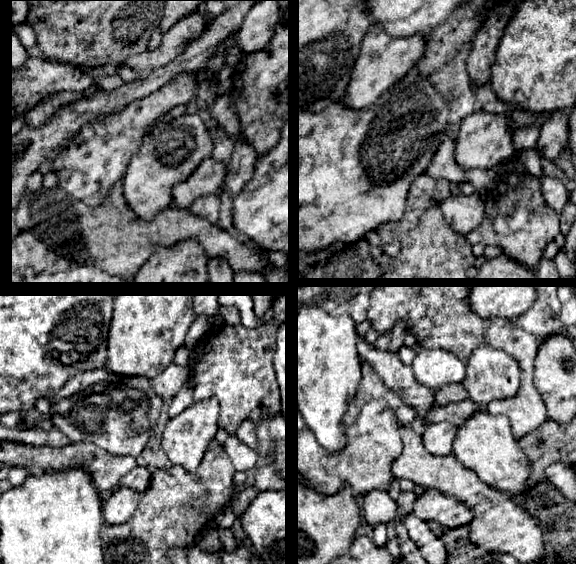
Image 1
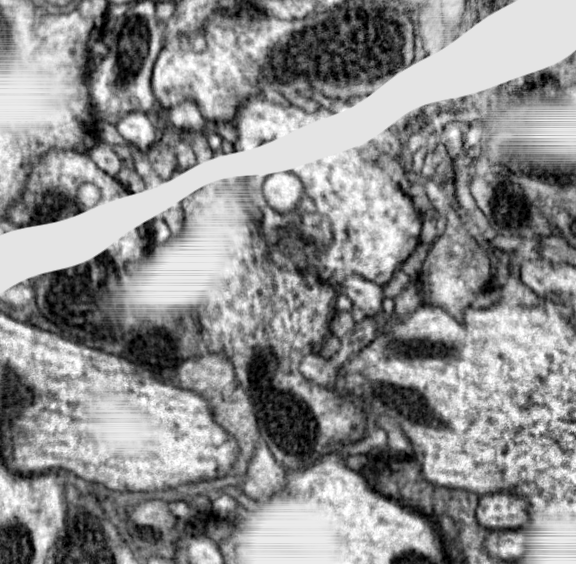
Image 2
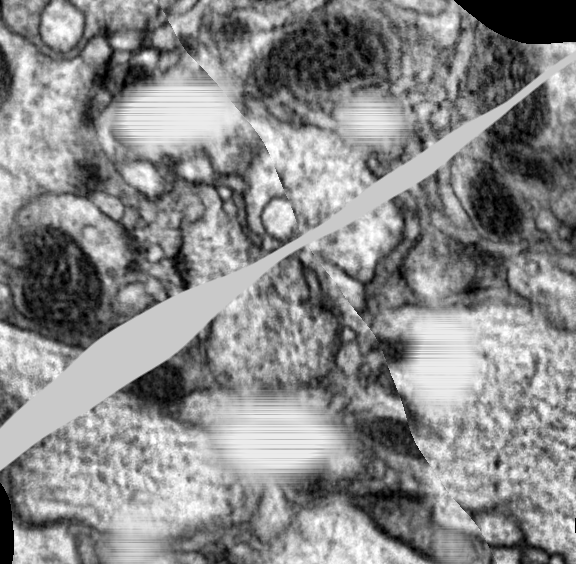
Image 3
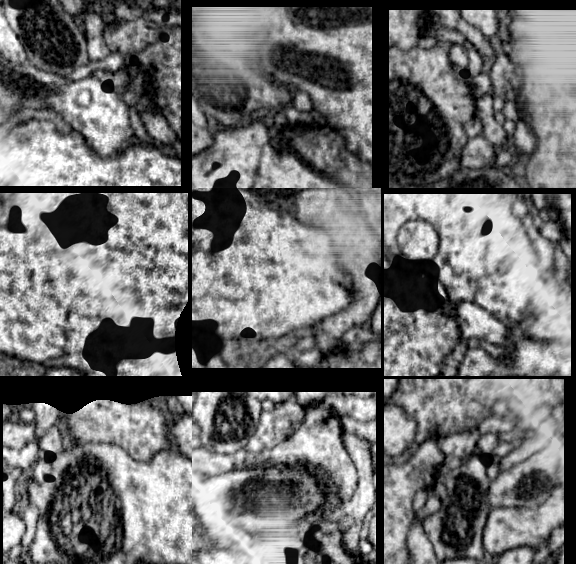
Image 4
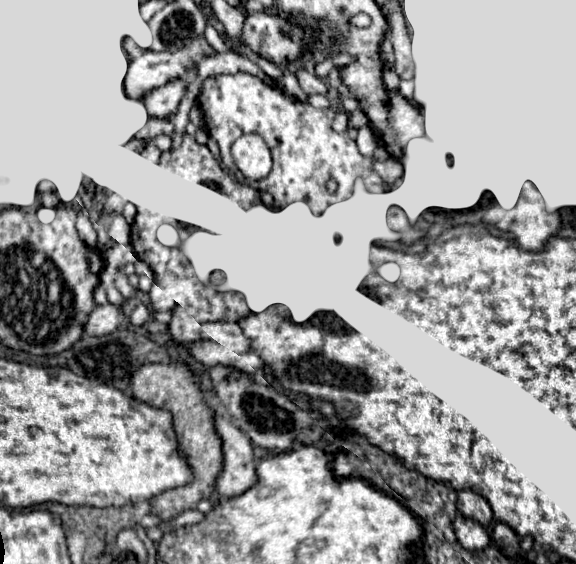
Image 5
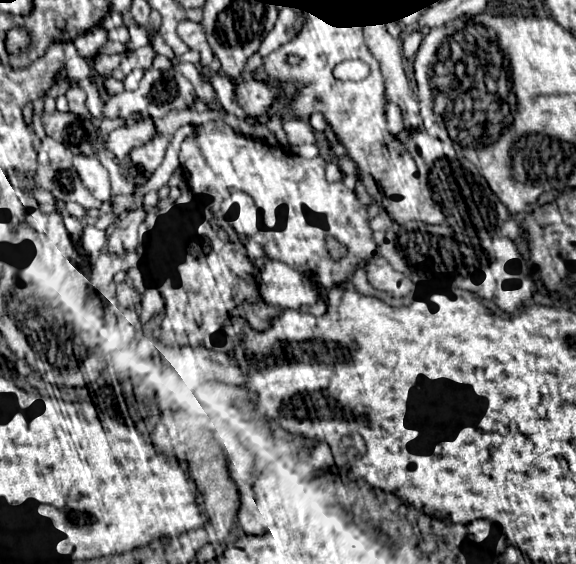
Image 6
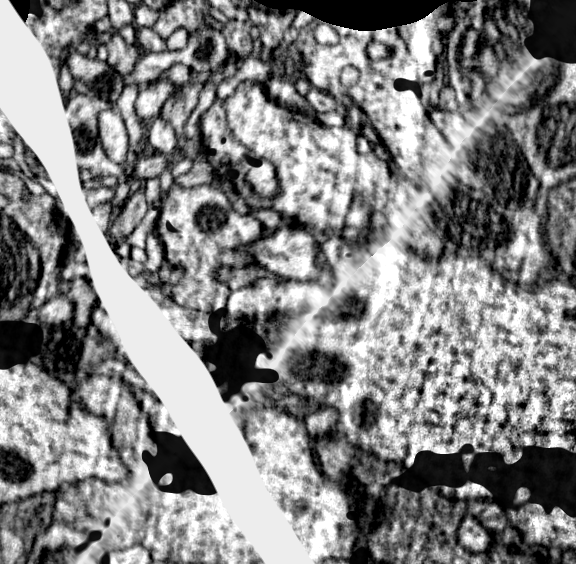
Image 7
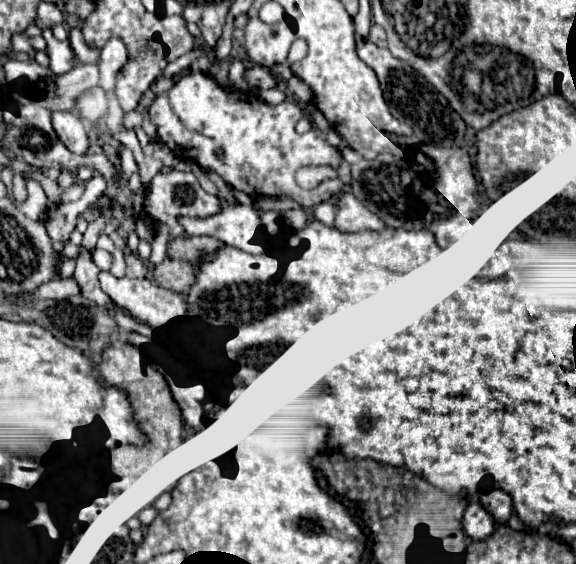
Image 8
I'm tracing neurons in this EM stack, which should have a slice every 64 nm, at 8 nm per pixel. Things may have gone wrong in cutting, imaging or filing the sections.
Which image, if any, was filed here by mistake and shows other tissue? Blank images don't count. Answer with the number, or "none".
1

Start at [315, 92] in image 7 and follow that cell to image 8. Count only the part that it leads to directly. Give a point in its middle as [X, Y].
[259, 77]

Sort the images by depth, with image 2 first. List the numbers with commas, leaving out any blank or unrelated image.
2, 3, 4, 5, 6, 7, 8

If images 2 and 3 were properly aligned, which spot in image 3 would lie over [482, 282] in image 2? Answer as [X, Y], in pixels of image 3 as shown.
[467, 282]

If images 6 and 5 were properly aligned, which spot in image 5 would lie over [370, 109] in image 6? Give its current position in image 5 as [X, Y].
[372, 59]

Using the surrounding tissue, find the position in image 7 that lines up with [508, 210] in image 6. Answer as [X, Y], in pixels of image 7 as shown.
[541, 184]

